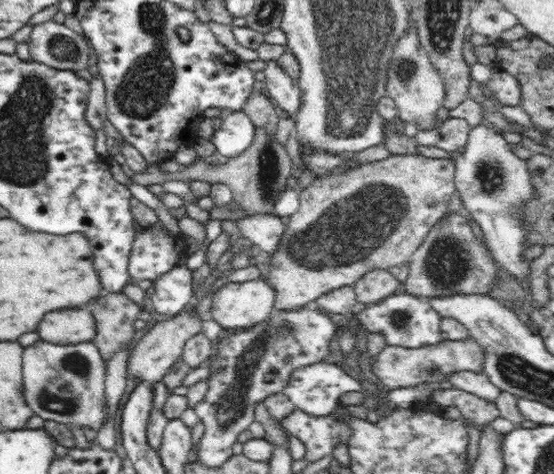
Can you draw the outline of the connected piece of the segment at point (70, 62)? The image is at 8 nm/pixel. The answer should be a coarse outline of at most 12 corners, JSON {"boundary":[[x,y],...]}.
{"boundary":[[53,19],[35,25],[31,60],[84,73],[95,51]]}

